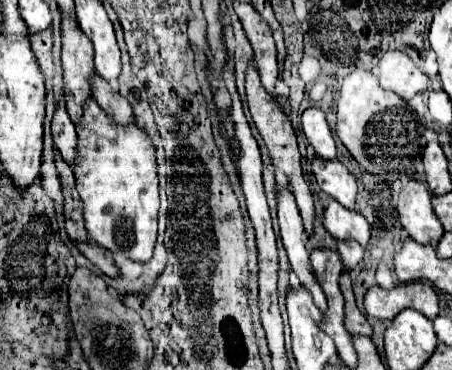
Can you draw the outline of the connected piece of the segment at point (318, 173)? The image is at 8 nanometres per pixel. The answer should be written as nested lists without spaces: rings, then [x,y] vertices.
[[[314,158],[312,162],[312,172],[316,176],[318,186],[332,196],[334,200],[338,200],[344,208],[354,208],[356,202],[356,178],[350,174],[350,170],[338,162],[338,160],[320,160]]]

